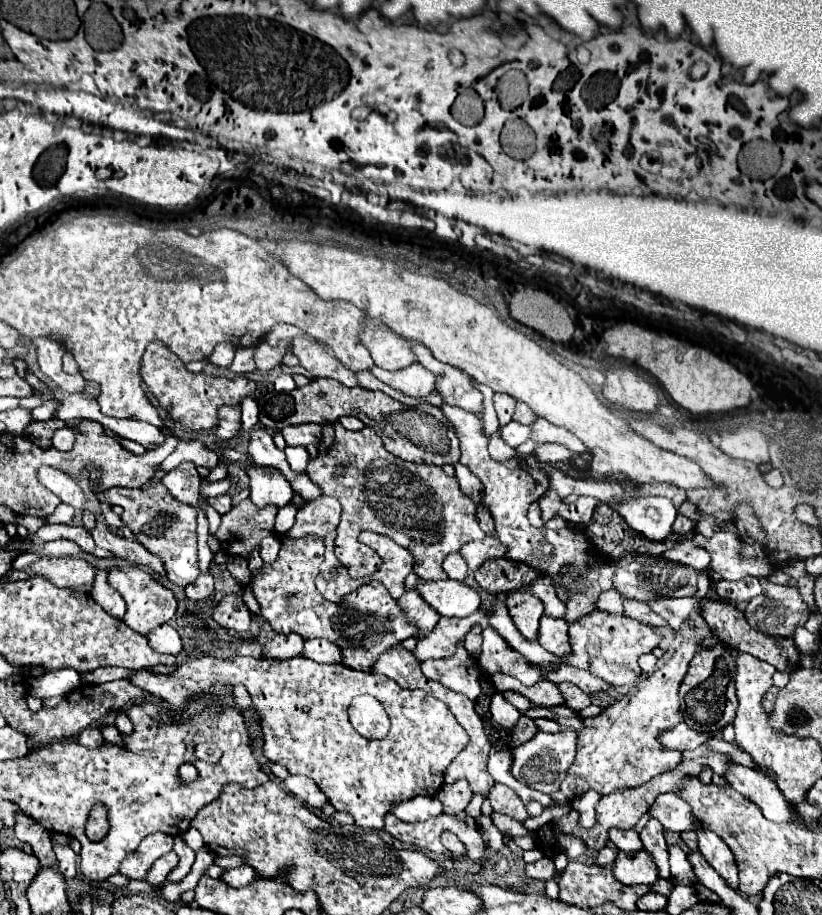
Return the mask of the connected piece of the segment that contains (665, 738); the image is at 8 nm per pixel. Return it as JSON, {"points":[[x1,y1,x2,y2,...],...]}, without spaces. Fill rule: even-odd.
{"points":[[677,724,677,728,671,728,669,732,661,732,659,736,659,744,663,744,665,748,677,748,677,750,695,750,699,744,707,742,707,734,699,734,695,730,691,730,687,724]]}

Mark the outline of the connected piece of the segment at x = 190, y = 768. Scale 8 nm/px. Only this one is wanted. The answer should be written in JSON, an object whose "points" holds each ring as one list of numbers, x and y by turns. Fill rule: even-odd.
{"points":[[183,764,183,766,179,768,177,776,179,776,179,780,181,780,183,784,191,784,191,782,195,782,195,780,199,778,199,772,197,772,197,768,195,768,193,764]]}

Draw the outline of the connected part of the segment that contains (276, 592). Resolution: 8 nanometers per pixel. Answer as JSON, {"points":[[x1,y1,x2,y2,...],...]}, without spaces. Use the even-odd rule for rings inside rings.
{"points":[[317,536,299,540,285,538,281,542,279,558,273,564,263,564,263,574,253,576,251,580,251,588,255,592,261,615,278,633,297,632,305,640,327,638,337,642,343,648,345,666,369,672,383,650,415,636,415,628,407,624,399,604,379,582,361,586,341,602,325,600,315,588,315,578,323,564,323,552,323,540],[293,608,297,608,297,612,293,612]]}

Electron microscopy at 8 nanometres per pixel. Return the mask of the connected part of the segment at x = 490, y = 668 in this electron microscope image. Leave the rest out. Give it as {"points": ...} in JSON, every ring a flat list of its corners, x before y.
{"points":[[491,626,483,630,483,652,479,656,479,664,487,674,503,672,525,686,533,686,541,678,539,668,533,668,519,652,511,650]]}

